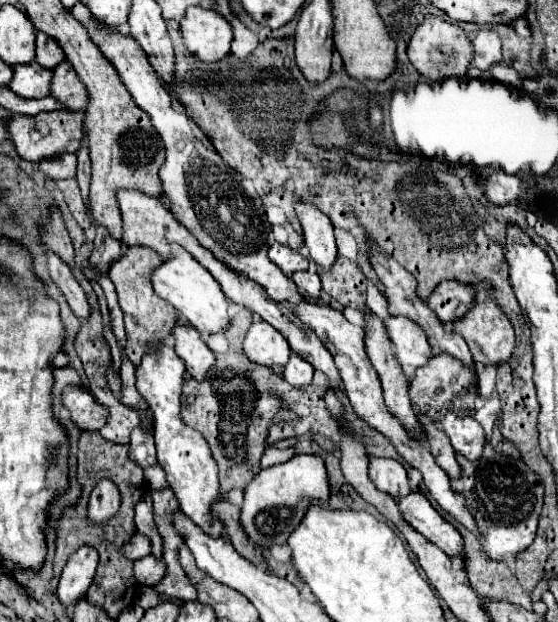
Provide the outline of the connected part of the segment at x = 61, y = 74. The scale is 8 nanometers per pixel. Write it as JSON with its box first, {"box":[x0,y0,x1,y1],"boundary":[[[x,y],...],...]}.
{"box":[49,61,87,111],"boundary":[[[61,61],[53,69],[53,81],[51,81],[49,95],[53,95],[53,99],[61,101],[61,105],[65,109],[73,109],[73,111],[85,109],[87,93],[85,93],[85,87],[81,85],[77,73],[69,65],[69,61]]]}

